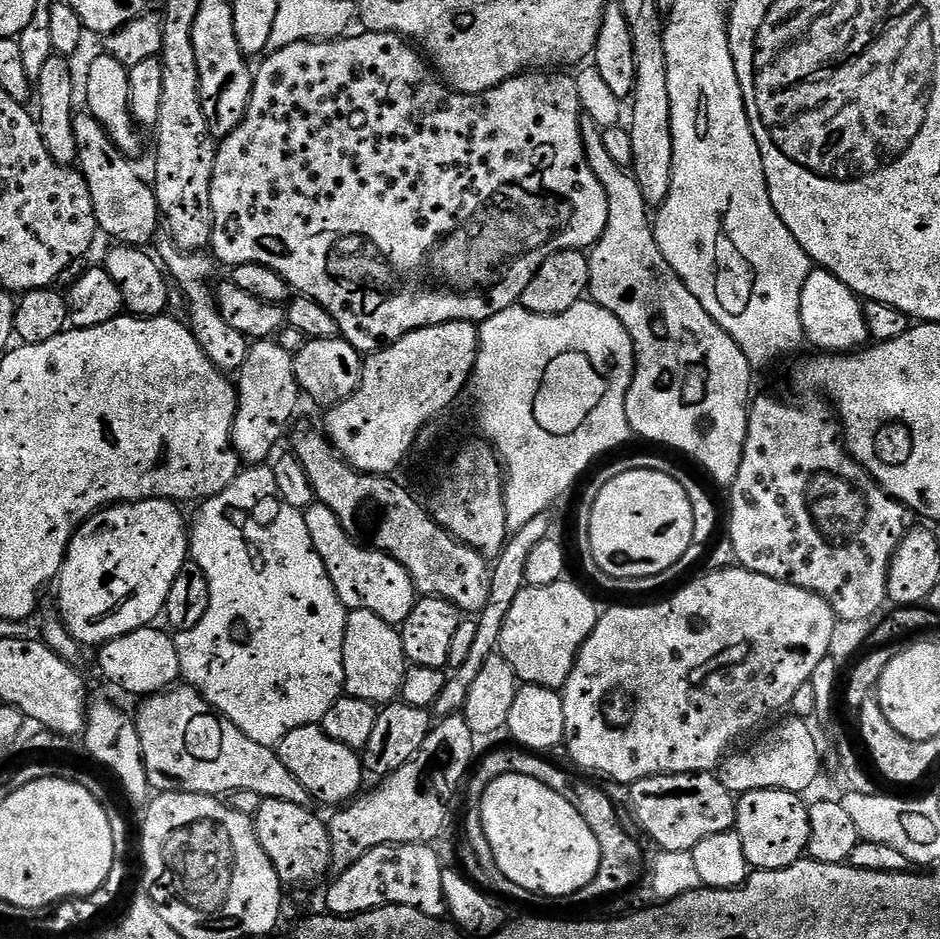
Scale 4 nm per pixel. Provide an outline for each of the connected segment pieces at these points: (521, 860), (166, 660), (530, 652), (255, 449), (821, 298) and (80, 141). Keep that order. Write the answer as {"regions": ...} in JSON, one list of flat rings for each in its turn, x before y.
{"regions":[[[522,774,496,778,486,786,478,818,486,830,490,850,494,850,494,862,498,862,498,870,509,885,512,883,524,892,537,892,540,896,575,897,587,884,594,882,600,866,600,847,598,838,594,838,594,830,586,826,582,814,578,814,562,794,540,780]],[[160,626,139,628,130,634,122,634,122,638,99,645,101,674,132,696,155,696,157,692,168,691,181,679,176,641,163,627,156,627]],[[570,580,537,588,526,586,514,598,514,606,510,606,502,626,498,652,514,666,517,681,560,690,570,678,580,647,590,638,601,613,595,602]],[[276,340,253,341,249,345,246,362,240,368,236,380,237,407,232,427,232,447,243,463,258,466,279,442,286,424,293,418,302,393,294,374,293,355]],[[813,270,802,286,802,326,805,341,824,354,851,354,869,343,868,327,861,297,845,286,834,274]],[[87,110,77,111,74,118,76,159,78,170,84,175,90,198,94,202,96,226,101,233,113,236,115,243,130,248,144,248,152,239,155,241,156,227,162,224,160,207,156,201,156,190,140,177,133,161,111,140,110,134,98,118]]]}

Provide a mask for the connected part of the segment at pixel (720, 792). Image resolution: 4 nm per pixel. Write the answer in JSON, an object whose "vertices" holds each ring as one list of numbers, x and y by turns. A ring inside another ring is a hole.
{"vertices":[[711,772,642,778,631,785,630,792,637,822,661,852,691,852,702,838,735,829,737,797]]}

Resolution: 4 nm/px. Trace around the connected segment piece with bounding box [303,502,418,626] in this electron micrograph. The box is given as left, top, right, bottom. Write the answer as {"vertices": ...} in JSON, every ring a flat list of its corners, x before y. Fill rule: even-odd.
{"vertices":[[313,502,309,508,303,509,303,513,306,530,310,530,310,538,345,609,370,610,386,622,403,626,406,618,410,618,410,610,414,610,418,599,416,584,405,568,387,552,378,552,371,546,363,548,362,545,355,544,352,541,355,539,325,504]]}

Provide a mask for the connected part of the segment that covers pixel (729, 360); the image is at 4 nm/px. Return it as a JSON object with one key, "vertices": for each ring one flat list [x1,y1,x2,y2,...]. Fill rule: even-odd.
{"vertices":[[584,114,580,118,580,129,590,170,594,170,594,178,598,178,598,182,602,182,602,190,606,190,608,207,606,230,588,256,590,299,592,303,610,310,610,314,622,322,636,351,636,372,626,394,628,424,637,437,640,435,644,440,653,440,656,444,665,444,668,448,677,448,693,456,718,483,730,486,736,480,746,442,748,409,753,395,752,364,738,342,734,342,734,338,730,338,730,334,714,322,712,313,706,311,702,302,698,302,698,298,694,298,694,294,684,285,673,261,662,254,646,198,642,198,642,190,631,171,614,162,613,154,609,153,603,141,602,128,594,118]]}

